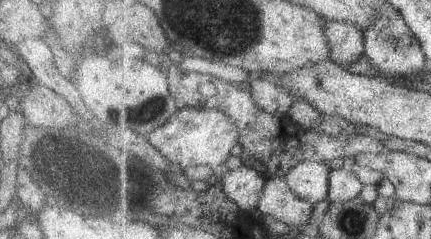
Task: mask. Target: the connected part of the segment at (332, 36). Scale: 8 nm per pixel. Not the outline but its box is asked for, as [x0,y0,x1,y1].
[324,19,370,67]

